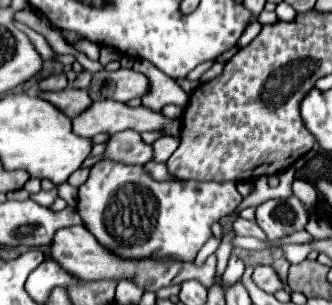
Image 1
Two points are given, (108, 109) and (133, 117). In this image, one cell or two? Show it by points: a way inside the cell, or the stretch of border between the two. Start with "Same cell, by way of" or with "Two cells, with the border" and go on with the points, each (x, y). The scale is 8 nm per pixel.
Same cell, by way of (122, 111)

